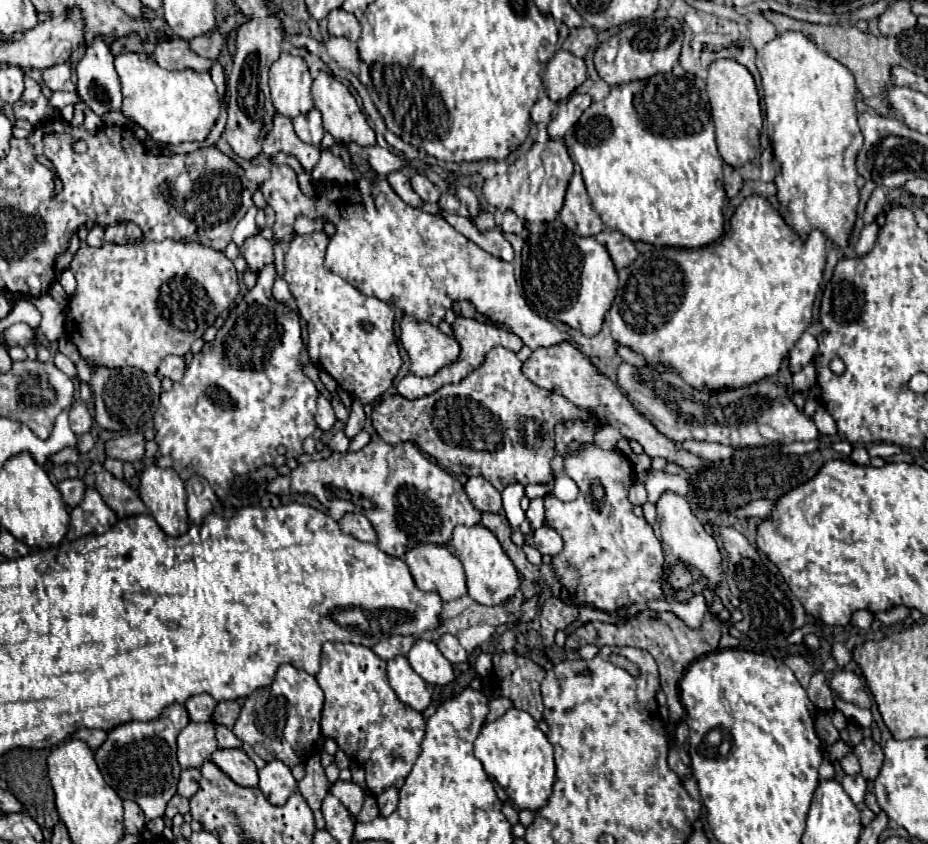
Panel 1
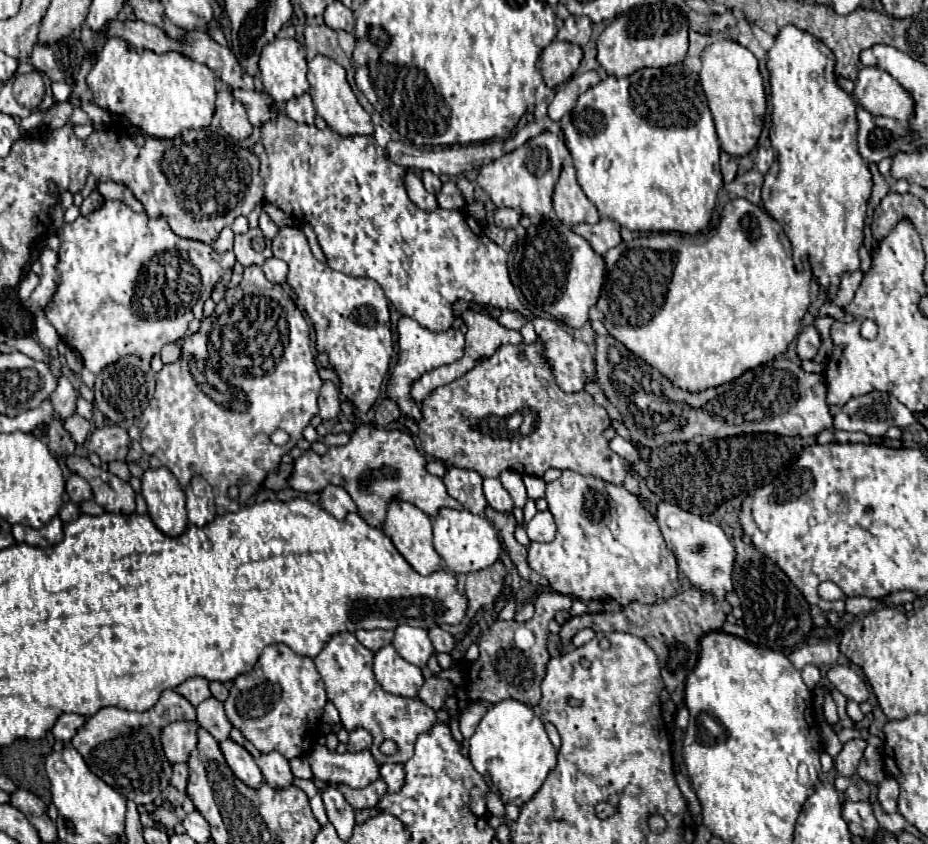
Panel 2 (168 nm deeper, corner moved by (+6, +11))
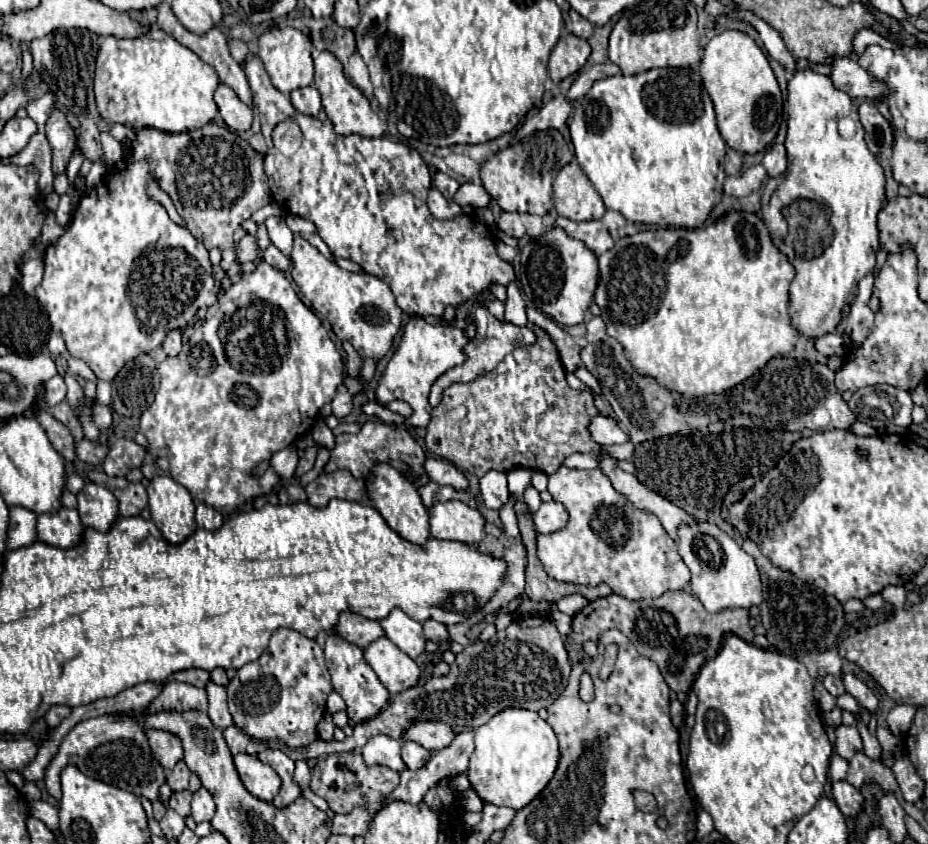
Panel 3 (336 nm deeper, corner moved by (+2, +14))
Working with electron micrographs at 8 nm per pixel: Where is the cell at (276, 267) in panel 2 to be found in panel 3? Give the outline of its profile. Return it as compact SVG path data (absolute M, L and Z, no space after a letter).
M270 245L270 247L266 249L264 261L266 261L268 265L272 265L274 269L278 269L278 271L286 271L286 269L290 267L290 259L288 259L278 247L274 247L274 245Z

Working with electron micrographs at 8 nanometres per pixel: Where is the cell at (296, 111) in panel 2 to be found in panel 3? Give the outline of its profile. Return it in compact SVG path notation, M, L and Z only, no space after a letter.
M302 87L302 89L296 89L290 93L292 97L292 105L304 113L304 115L312 115L316 117L318 111L320 111L320 93L316 91L316 87Z

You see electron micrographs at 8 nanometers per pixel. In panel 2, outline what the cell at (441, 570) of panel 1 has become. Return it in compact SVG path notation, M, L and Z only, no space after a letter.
M394 500L390 502L388 506L388 516L386 516L386 522L384 522L384 532L392 538L396 550L406 558L406 562L422 576L428 576L432 572L438 572L442 570L442 558L438 556L438 552L434 550L432 546L432 522L430 518L418 510L414 504L408 504L408 502L400 502L400 500Z

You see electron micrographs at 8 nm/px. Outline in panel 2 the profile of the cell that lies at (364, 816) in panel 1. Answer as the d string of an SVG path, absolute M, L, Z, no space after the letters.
M376 780L366 788L358 788L358 790L340 784L338 790L344 794L344 798L354 810L362 810L362 808L374 808L378 804L378 800L386 794L386 784L382 784L382 780Z

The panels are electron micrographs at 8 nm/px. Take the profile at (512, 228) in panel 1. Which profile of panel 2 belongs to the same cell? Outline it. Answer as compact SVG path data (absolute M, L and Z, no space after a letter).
M498 208L496 214L494 214L494 220L500 228L508 230L508 228L516 228L518 226L518 220L520 220L520 214L514 210L514 208Z

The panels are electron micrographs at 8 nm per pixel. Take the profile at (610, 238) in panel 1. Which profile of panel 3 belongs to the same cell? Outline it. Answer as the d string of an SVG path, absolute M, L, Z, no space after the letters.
M558 217L556 219L556 227L564 229L572 239L582 241L592 253L602 255L604 251L608 251L614 245L614 239L610 237L610 233L602 227L600 221L586 221L586 223L576 223L570 221L566 217Z

